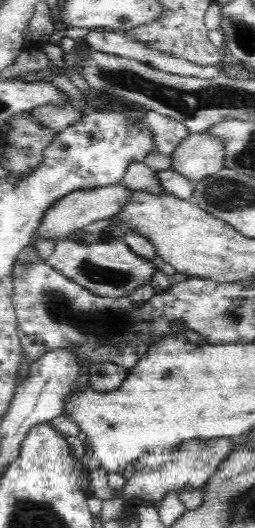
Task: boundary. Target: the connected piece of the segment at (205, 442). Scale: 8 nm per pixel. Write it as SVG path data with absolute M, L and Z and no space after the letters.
M221 437L221 439L189 439L183 441L183 447L175 453L170 451L167 453L151 455L143 454L137 467L133 469L133 477L126 481L122 490L115 490L114 493L120 498L137 495L137 498L149 499L153 503L161 501L163 495L167 491L181 491L185 487L193 487L193 489L201 488L207 484L207 481L213 477L215 469L222 465L222 461L227 456L235 452L235 439L231 437Z

